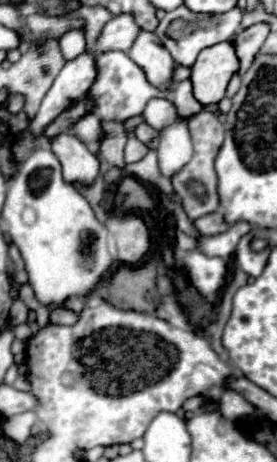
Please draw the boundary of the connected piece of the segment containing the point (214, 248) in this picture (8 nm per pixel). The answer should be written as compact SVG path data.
M246 221L242 223L234 223L226 233L220 233L216 237L202 237L198 249L206 255L214 255L214 257L224 257L224 253L232 253L232 249L236 247L236 243L240 241L242 235L246 235L248 231L252 231L254 227Z

